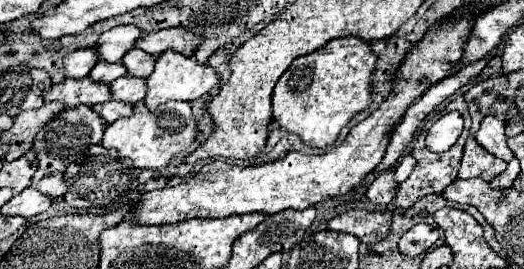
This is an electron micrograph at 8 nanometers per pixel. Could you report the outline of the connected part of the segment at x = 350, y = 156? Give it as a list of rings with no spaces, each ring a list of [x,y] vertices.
[[[472,17],[462,19],[462,23],[442,23],[436,25],[424,35],[416,47],[404,57],[404,63],[398,69],[398,81],[394,83],[388,99],[366,119],[350,129],[346,139],[332,151],[324,155],[304,155],[304,153],[286,153],[280,159],[274,159],[256,167],[240,167],[230,165],[226,161],[210,161],[204,165],[204,171],[192,175],[190,181],[164,187],[158,191],[142,193],[134,201],[134,217],[136,225],[162,225],[162,223],[178,223],[192,217],[228,217],[228,215],[246,215],[246,213],[262,213],[274,215],[282,209],[306,209],[320,201],[326,201],[336,195],[344,195],[382,161],[390,135],[394,133],[394,125],[398,125],[406,113],[406,109],[420,97],[424,91],[444,79],[450,73],[450,65],[462,57],[464,41],[468,39],[472,27]]]

